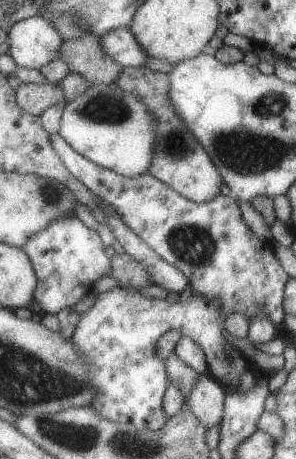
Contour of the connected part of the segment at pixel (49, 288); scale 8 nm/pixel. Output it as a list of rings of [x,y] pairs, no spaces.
[[[68,214],[51,222],[28,239],[23,251],[36,273],[35,300],[45,314],[58,314],[73,307],[92,293],[92,285],[98,278],[111,273],[111,259],[104,252],[102,239],[96,230],[88,229],[76,215]]]

